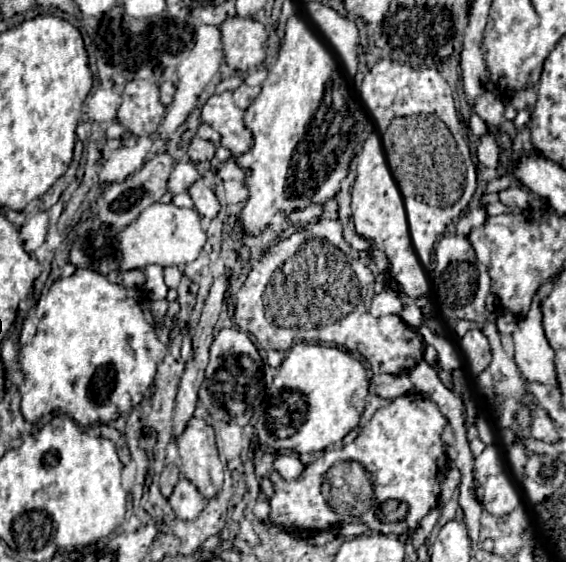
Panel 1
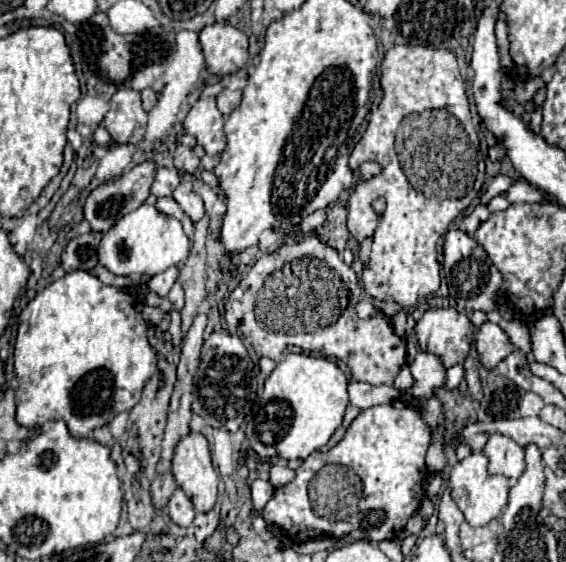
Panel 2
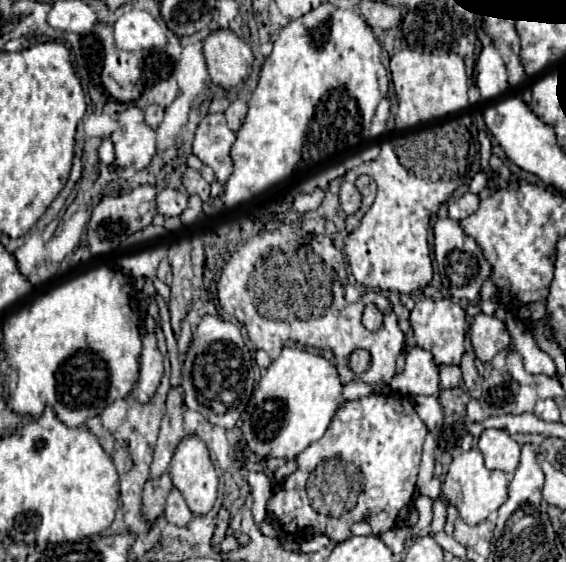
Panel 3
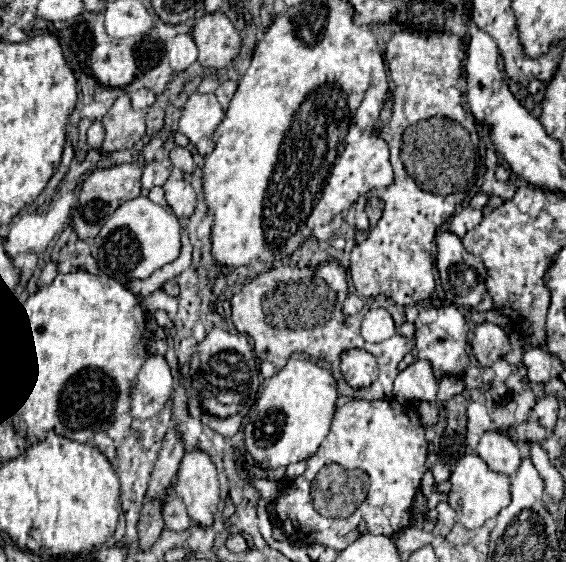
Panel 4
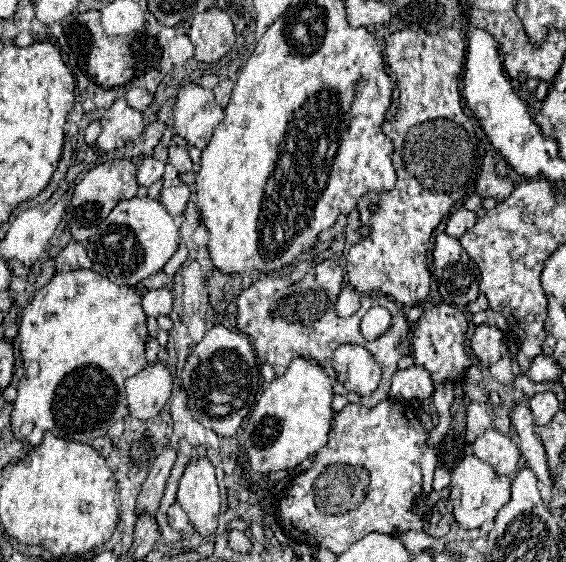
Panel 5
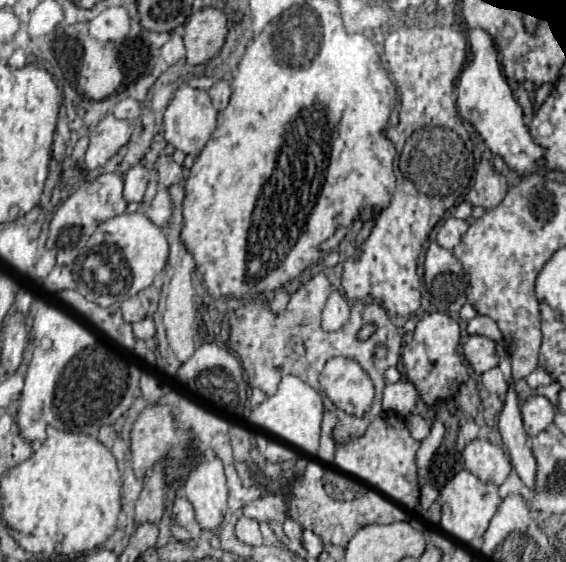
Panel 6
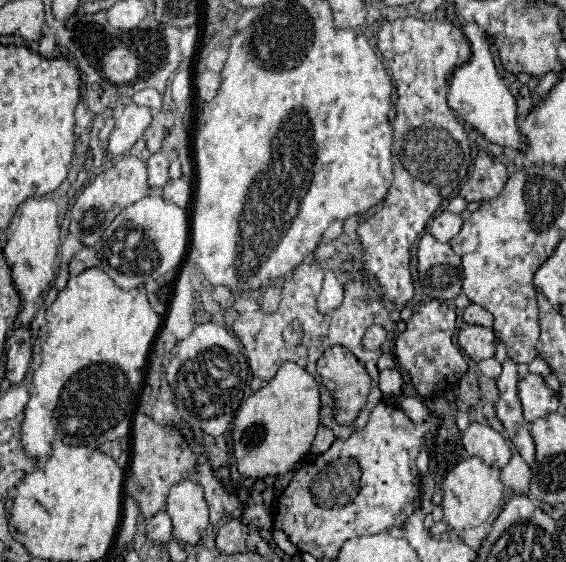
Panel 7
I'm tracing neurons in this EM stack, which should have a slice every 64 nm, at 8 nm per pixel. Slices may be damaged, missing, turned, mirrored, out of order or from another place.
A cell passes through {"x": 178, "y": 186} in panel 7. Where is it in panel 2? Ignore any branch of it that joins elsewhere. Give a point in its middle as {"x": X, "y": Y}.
{"x": 192, "y": 204}

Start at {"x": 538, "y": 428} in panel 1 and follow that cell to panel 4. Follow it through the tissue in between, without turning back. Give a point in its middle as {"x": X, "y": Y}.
{"x": 545, "y": 411}

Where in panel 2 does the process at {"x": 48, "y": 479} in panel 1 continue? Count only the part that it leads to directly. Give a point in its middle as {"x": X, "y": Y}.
{"x": 61, "y": 493}

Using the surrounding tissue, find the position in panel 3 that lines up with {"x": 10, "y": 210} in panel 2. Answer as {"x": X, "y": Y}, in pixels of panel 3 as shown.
{"x": 17, "y": 225}

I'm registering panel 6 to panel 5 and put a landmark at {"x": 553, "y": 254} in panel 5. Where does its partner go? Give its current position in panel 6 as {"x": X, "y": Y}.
{"x": 549, "y": 261}

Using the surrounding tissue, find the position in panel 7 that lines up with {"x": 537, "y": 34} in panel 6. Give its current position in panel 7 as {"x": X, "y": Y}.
{"x": 533, "y": 30}

